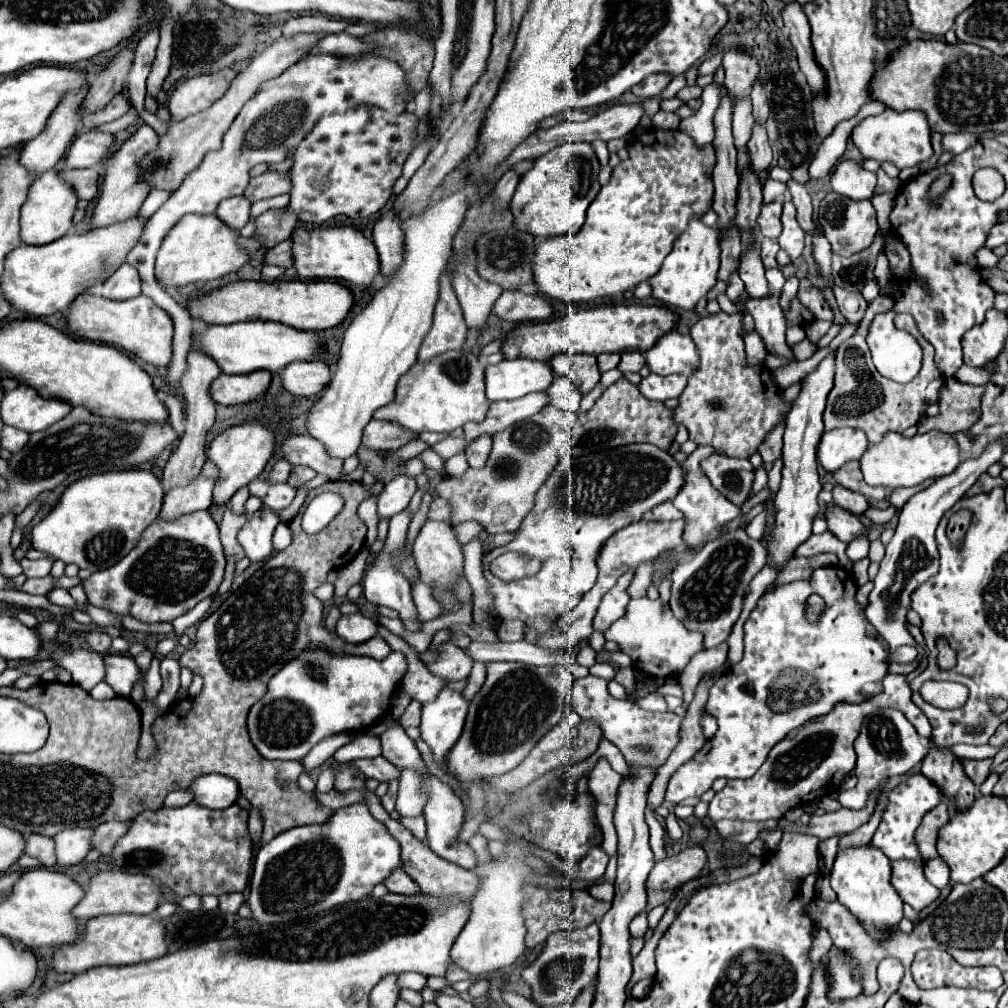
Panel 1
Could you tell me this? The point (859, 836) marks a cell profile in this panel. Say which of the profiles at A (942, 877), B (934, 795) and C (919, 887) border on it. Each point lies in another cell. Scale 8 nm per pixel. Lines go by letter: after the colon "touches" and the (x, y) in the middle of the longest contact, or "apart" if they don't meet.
A: apart
B: touches (881, 817)
C: apart

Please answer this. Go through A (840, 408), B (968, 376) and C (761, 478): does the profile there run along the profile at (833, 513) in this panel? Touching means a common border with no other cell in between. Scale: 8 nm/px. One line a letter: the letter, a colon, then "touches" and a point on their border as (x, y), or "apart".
A: apart
B: apart
C: apart

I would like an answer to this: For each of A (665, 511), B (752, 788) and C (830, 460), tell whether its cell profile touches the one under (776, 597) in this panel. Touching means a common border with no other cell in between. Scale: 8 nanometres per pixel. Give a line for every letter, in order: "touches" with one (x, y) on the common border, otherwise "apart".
A: apart
B: touches (809, 721)
C: apart

